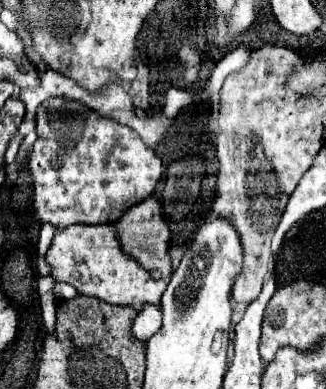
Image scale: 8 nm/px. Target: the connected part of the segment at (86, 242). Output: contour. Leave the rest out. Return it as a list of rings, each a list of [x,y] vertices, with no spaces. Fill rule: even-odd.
[[[70,225],[68,229],[56,229],[52,245],[46,253],[54,281],[70,283],[82,295],[98,297],[110,305],[128,305],[136,311],[144,303],[160,305],[160,297],[166,289],[162,279],[152,279],[150,273],[126,253],[116,237],[116,225]]]

